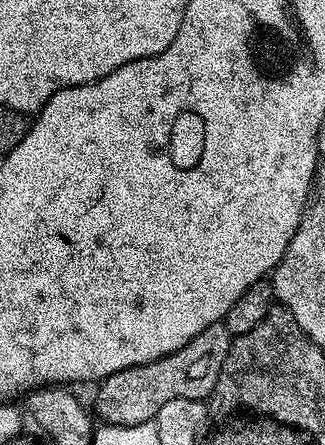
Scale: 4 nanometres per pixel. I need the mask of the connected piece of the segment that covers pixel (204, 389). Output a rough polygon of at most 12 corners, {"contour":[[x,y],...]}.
{"contour":[[224,323],[178,352],[100,381],[115,426],[156,421],[171,398],[205,400],[229,353]]}

